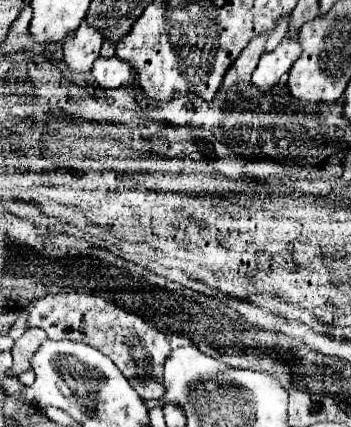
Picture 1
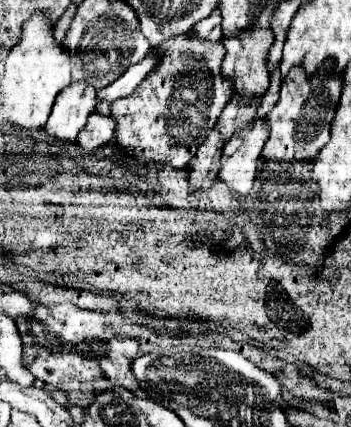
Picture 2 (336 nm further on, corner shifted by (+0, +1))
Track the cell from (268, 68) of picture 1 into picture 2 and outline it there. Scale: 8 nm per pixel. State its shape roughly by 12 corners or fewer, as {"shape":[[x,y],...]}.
{"shape":[[265,118],[237,130],[223,148],[219,178],[249,194],[269,138]]}

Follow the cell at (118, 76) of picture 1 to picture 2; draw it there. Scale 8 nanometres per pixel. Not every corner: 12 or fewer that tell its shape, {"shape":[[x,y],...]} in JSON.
{"shape":[[91,112],[79,132],[83,152],[111,142],[115,136],[113,116]]}

